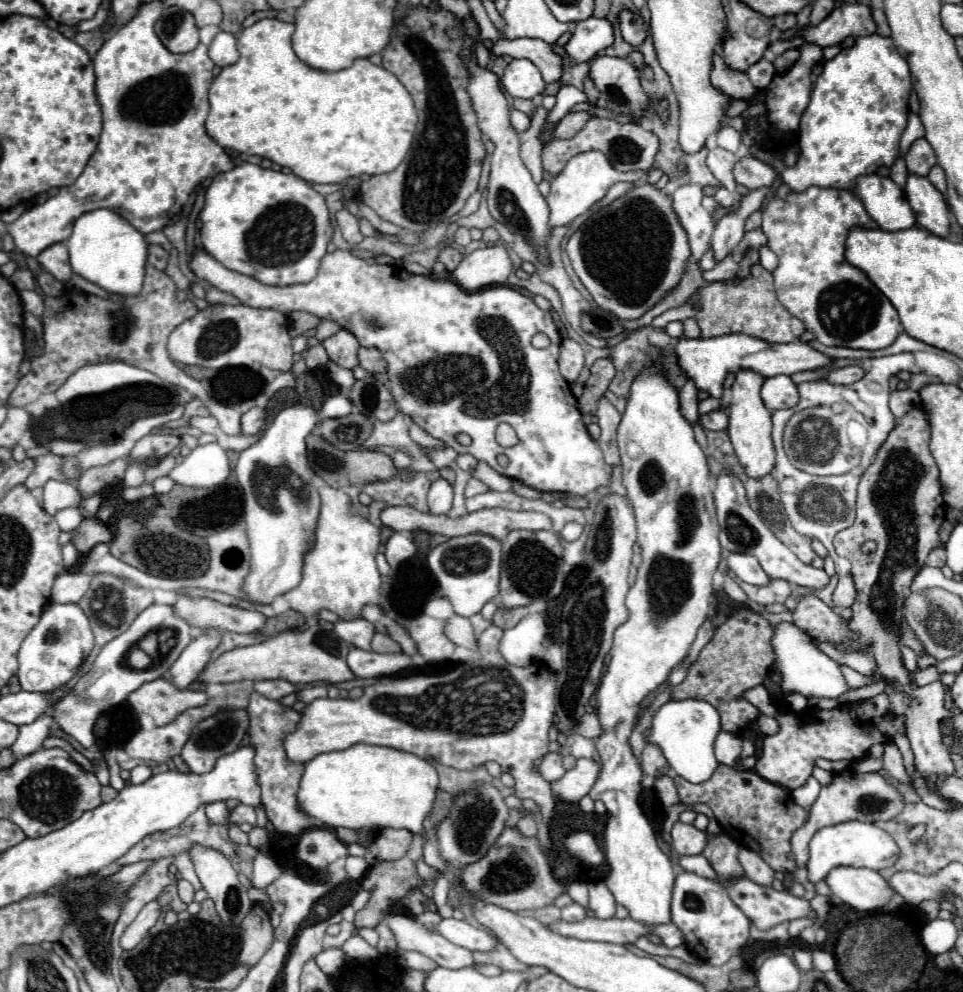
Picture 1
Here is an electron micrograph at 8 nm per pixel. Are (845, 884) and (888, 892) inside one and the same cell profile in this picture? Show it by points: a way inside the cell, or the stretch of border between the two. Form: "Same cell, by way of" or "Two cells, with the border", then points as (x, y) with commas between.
Same cell, by way of (866, 896)

